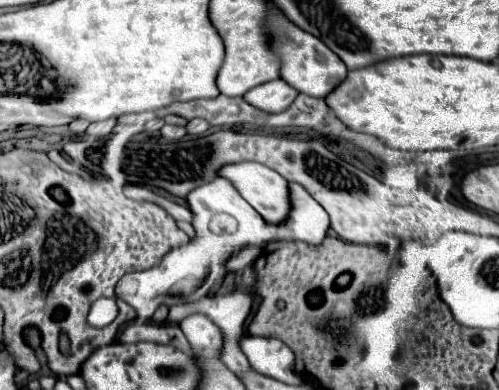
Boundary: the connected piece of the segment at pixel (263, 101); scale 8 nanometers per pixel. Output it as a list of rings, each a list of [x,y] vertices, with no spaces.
[[[275,79],[253,87],[243,95],[243,99],[265,113],[281,113],[291,105],[295,95],[299,93],[293,87],[287,87],[287,83],[281,83],[281,79]]]

